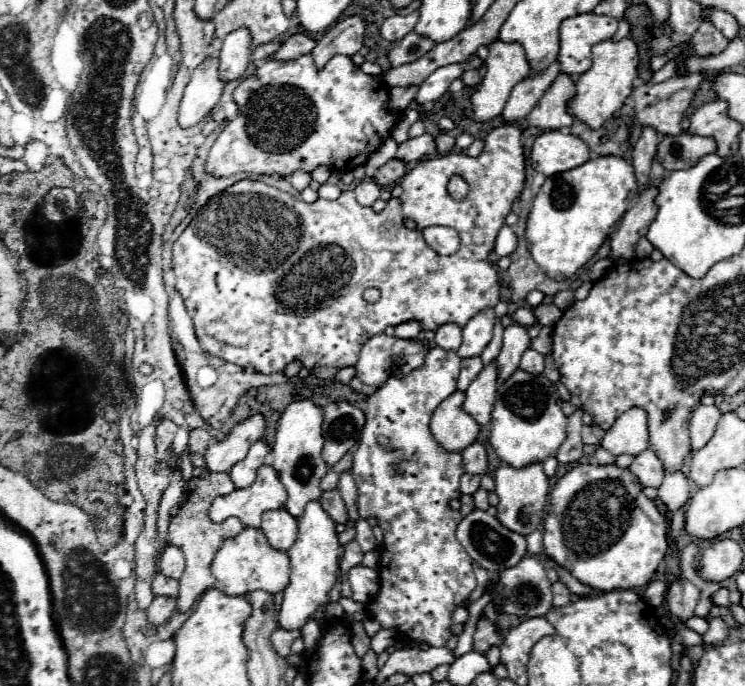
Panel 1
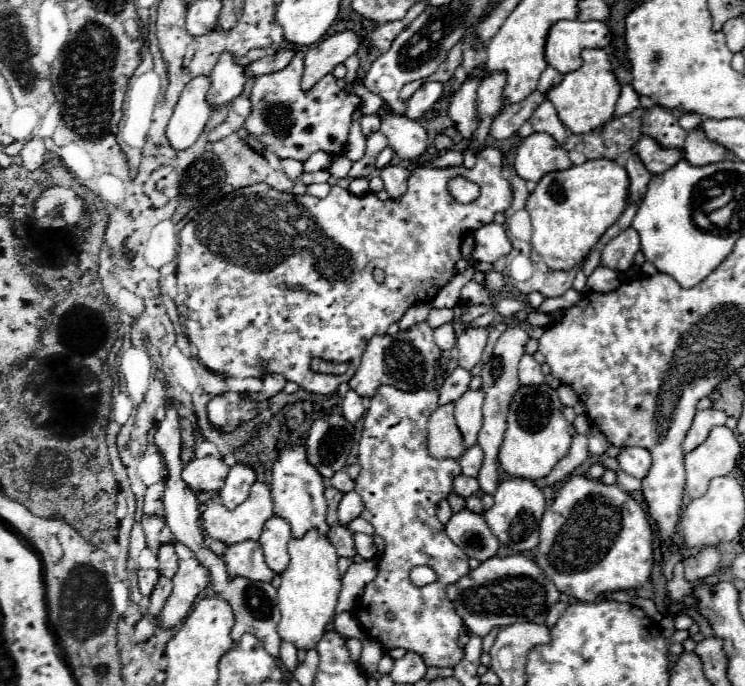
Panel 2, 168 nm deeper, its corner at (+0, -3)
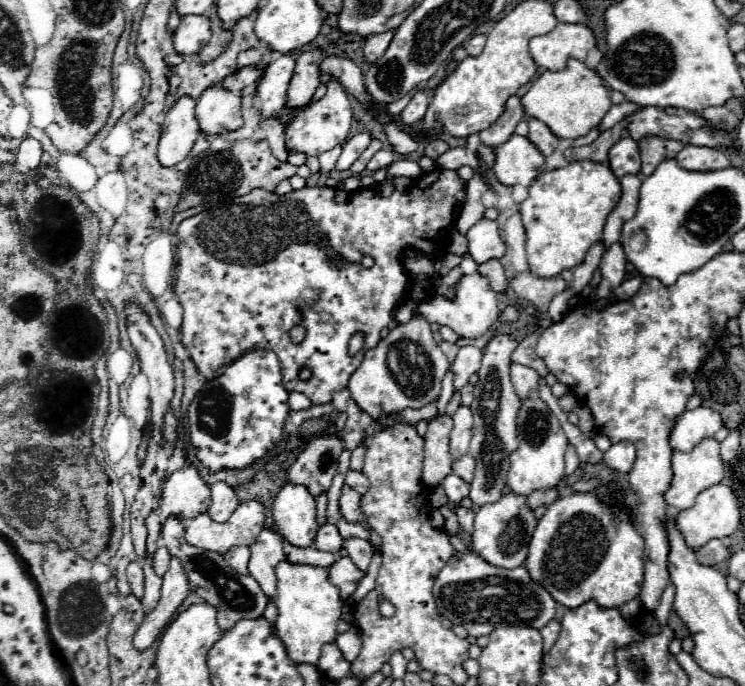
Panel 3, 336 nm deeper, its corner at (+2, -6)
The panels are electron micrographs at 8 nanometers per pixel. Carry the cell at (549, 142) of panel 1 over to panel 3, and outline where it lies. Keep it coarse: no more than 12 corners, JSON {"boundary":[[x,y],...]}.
{"boundary":[[521,135],[495,149],[495,175],[525,185],[545,171],[545,155]]}

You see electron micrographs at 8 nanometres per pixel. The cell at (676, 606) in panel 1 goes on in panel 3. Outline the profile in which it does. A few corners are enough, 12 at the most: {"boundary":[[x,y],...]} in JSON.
{"boundary":[[721,539],[697,549],[697,561],[707,567],[729,557]]}

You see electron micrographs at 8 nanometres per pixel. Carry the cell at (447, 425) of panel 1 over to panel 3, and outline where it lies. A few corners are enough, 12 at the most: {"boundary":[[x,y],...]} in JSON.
{"boundary":[[453,419],[429,421],[425,433],[423,483],[439,485],[451,473]]}

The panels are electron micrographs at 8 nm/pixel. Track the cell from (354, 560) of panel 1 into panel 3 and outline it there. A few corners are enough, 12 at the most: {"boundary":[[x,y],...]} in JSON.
{"boundary":[[333,523],[319,527],[315,547],[339,553],[343,537]]}

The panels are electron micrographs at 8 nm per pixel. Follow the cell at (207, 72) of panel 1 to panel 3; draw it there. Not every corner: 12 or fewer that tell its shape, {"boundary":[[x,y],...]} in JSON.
{"boundary":[[185,95],[169,109],[159,161],[183,161],[199,137],[195,99]]}

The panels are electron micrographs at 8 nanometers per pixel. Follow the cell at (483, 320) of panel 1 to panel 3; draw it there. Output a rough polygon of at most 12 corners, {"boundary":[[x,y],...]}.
{"boundary":[[461,347],[451,369],[455,389],[477,373],[483,351]]}

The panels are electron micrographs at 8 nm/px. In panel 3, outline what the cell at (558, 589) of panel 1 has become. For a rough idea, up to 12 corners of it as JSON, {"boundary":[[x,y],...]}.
{"boundary":[[557,619],[549,621],[541,635],[545,639],[547,653],[559,637],[561,623]]}

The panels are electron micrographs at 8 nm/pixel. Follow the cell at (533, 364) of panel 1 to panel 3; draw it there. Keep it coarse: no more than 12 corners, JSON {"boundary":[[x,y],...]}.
{"boundary":[[511,365],[511,383],[521,399],[539,389],[539,373]]}

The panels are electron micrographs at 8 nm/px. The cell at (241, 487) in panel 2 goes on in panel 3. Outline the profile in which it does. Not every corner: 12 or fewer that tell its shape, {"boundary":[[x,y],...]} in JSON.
{"boundary":[[223,481],[211,485],[207,513],[227,521],[237,505],[237,493]]}

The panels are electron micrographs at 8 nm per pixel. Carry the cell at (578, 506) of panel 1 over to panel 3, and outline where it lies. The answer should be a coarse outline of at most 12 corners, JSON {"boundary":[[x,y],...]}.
{"boundary":[[595,493],[547,507],[525,567],[557,603],[641,591],[643,537]]}

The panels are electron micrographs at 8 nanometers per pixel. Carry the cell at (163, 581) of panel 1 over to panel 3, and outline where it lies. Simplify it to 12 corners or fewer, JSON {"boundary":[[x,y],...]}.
{"boundary":[[139,561],[127,567],[127,579],[137,599],[143,597],[143,569]]}

